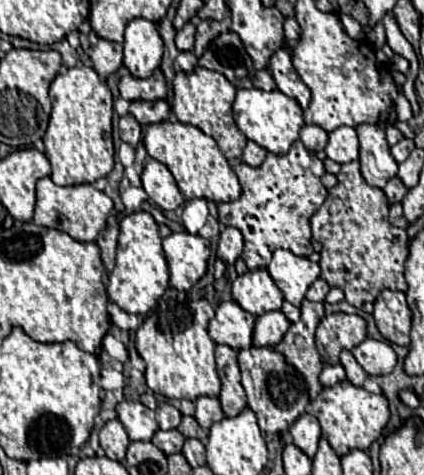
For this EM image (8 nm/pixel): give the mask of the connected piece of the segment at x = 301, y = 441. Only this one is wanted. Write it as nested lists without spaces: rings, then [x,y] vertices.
[[[304,413],[296,423],[290,427],[290,435],[294,439],[294,445],[302,449],[310,459],[314,459],[318,451],[318,441],[320,441],[320,423],[314,415]]]

